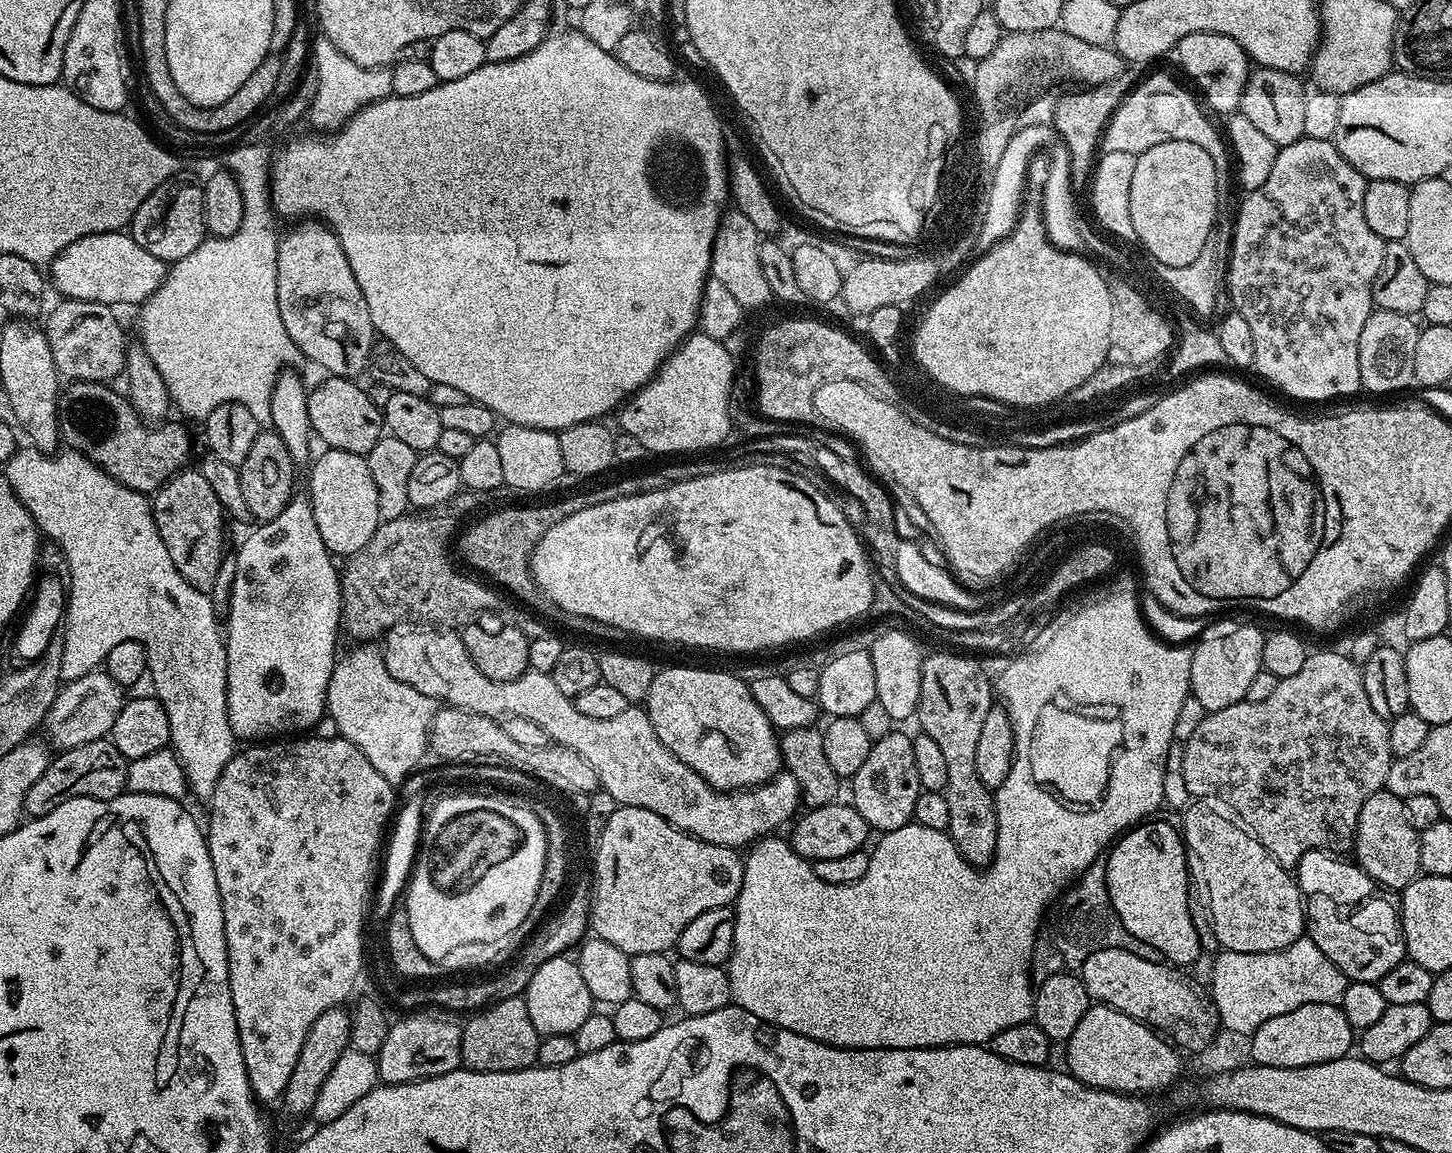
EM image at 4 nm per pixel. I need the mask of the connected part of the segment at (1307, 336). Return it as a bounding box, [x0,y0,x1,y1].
[1226,135,1386,400]

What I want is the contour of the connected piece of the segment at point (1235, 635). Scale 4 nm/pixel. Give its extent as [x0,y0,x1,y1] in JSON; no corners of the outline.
[1190,620,1265,713]

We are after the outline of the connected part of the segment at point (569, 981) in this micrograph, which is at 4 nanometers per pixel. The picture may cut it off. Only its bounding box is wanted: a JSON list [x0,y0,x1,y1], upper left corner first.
[523,955,594,1036]

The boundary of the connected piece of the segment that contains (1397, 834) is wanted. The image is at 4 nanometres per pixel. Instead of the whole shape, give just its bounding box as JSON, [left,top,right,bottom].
[1354,790,1421,890]

